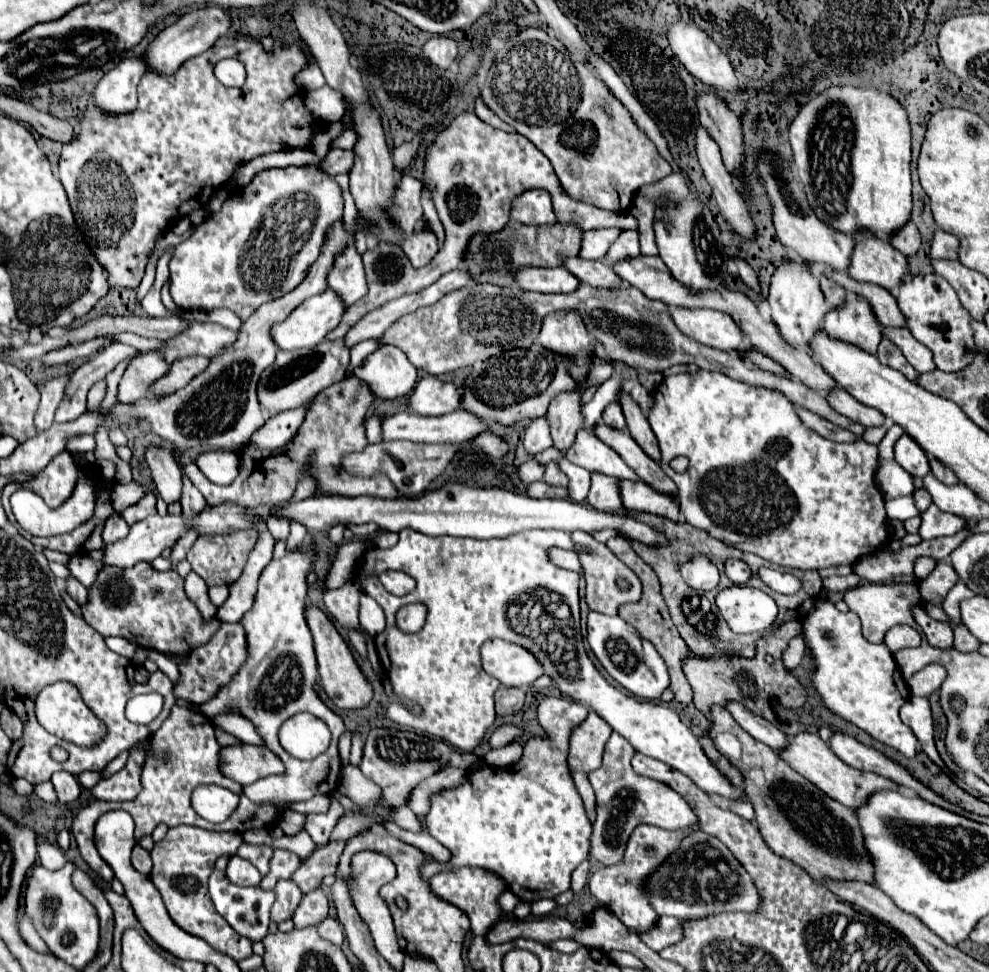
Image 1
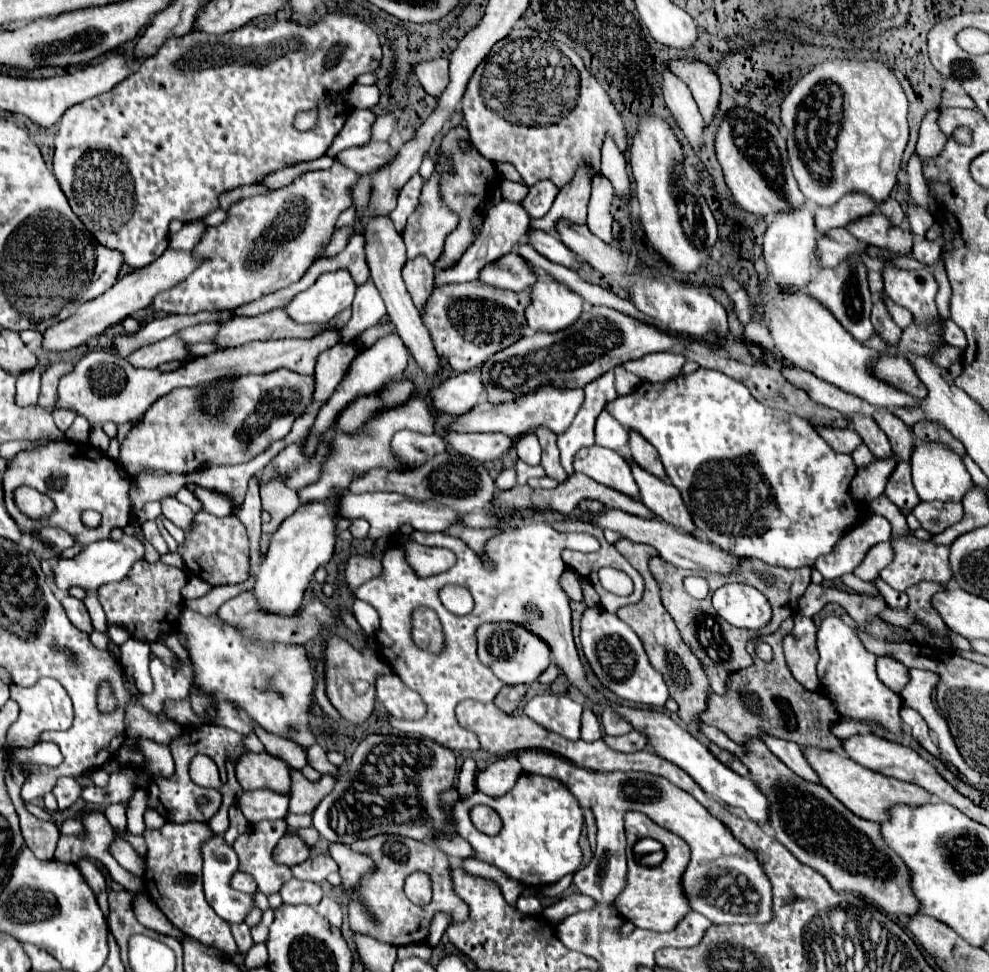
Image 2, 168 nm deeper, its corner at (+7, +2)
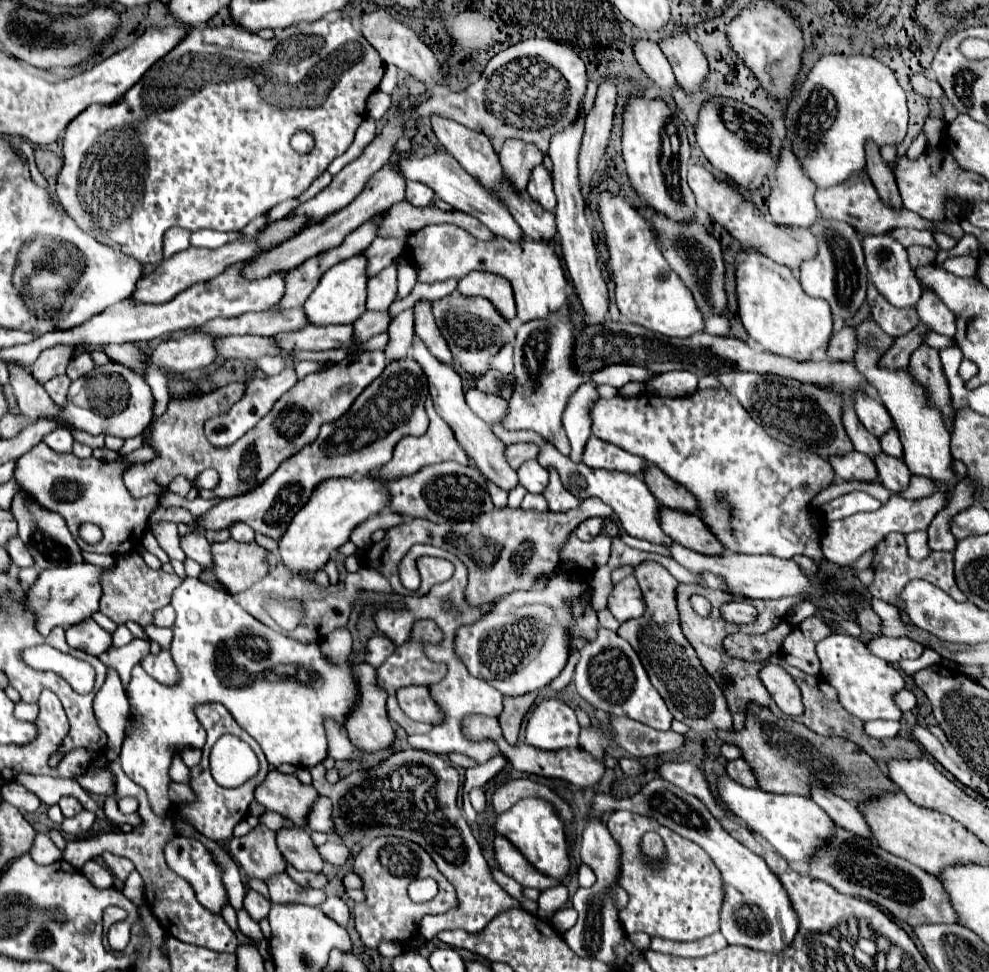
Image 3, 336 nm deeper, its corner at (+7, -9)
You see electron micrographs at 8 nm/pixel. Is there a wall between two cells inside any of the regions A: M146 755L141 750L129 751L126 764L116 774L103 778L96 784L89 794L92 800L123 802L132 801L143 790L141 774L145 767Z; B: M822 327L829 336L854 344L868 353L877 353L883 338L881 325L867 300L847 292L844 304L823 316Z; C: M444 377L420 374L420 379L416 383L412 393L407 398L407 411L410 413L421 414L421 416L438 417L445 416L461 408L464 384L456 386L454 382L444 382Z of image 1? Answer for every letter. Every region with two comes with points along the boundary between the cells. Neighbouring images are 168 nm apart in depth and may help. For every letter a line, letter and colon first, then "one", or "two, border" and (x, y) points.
A: one
B: one
C: one

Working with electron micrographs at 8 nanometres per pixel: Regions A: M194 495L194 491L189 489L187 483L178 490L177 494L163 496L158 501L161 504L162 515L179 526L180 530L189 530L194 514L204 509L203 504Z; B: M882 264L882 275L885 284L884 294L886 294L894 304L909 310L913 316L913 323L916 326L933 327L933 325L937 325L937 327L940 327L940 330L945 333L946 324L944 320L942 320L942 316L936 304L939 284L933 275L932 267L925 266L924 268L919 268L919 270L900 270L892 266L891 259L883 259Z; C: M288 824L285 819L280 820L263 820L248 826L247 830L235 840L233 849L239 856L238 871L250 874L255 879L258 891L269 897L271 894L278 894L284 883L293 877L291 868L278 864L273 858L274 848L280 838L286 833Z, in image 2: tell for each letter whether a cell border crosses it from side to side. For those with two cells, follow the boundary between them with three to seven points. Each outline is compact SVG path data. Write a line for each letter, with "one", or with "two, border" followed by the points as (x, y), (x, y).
A: two, border (173, 495), (187, 505), (194, 513)
B: one
C: one

